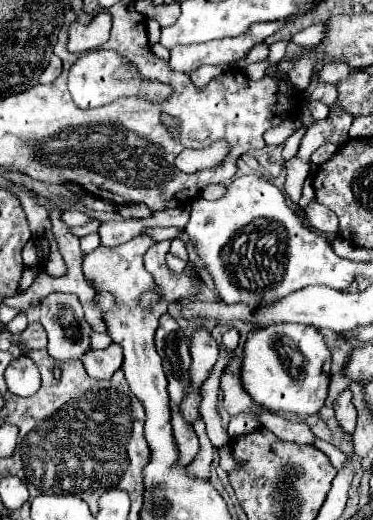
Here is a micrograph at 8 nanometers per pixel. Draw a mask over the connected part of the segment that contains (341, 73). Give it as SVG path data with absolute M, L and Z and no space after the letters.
M334 61L334 63L330 63L330 65L324 65L322 69L320 69L320 81L322 83L330 83L330 85L336 85L338 81L342 81L342 79L346 79L346 75L350 73L350 67L346 65L346 63L340 63L340 61Z

